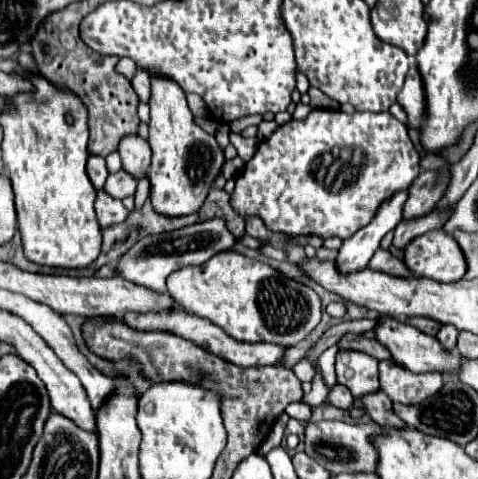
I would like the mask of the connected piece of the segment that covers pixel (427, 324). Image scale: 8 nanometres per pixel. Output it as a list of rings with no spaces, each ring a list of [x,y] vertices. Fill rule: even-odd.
[[[410,317],[408,325],[420,329],[426,335],[436,335],[440,331],[440,327],[442,327],[438,321],[432,321],[432,319],[426,319],[426,317]]]

